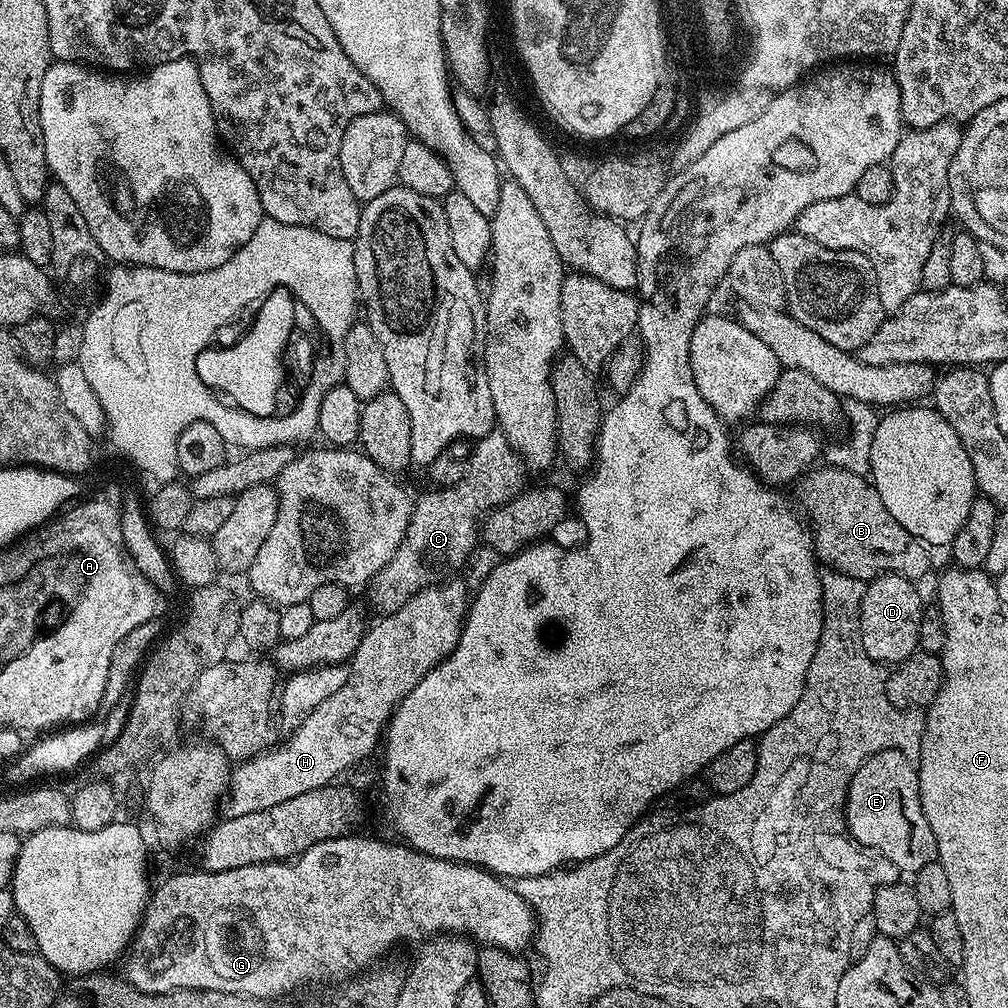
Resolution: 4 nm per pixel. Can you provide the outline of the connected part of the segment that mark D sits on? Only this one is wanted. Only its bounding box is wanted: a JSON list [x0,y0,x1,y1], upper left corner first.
[860,576,924,666]

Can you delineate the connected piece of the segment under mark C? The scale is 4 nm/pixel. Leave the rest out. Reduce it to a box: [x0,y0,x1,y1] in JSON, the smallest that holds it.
[367,430,526,614]

